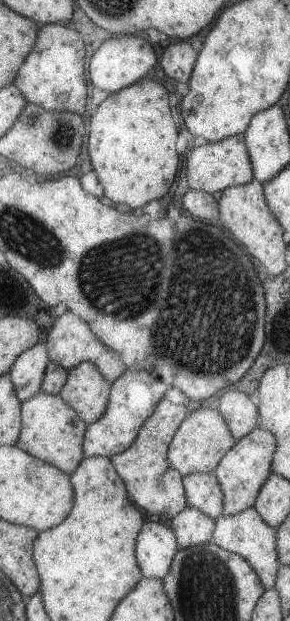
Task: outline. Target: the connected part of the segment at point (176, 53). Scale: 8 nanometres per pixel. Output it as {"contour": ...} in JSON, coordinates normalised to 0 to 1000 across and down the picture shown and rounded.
{"contour":[[[614,66],[566,76],[545,103],[552,103],[552,113],[579,126],[641,135],[676,92],[679,82],[662,77],[648,66]]]}

